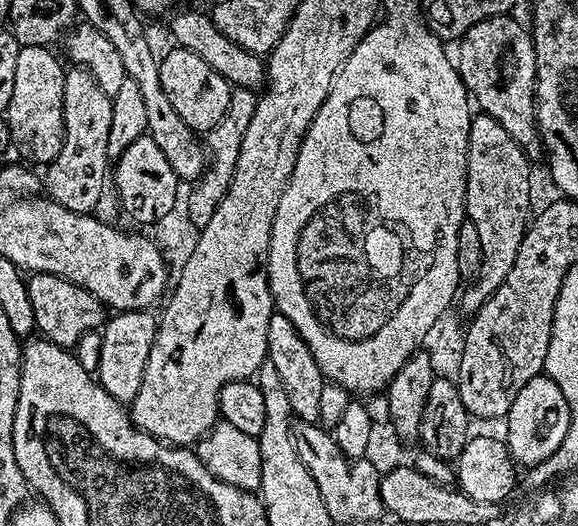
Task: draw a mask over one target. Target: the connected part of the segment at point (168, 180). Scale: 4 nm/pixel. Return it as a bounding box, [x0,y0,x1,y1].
[113,135,181,227]

